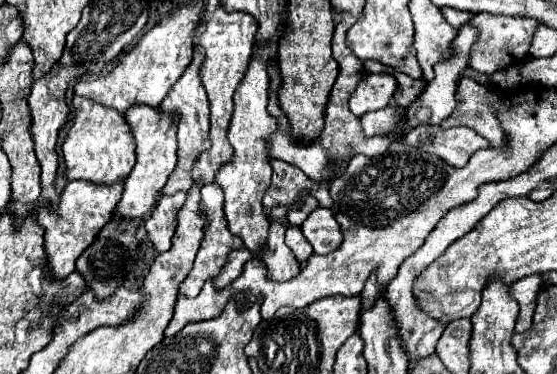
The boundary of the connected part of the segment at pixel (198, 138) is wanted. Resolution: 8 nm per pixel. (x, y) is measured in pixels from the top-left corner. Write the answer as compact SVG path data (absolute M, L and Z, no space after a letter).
M195 49L193 61L189 63L185 73L181 75L179 83L171 89L171 93L161 103L161 107L165 107L165 111L179 113L179 121L177 121L177 127L179 127L179 131L177 131L177 141L179 141L177 155L179 155L179 161L177 161L175 171L169 175L161 195L173 195L177 191L185 191L187 193L189 187L193 185L193 177L191 177L193 163L199 157L199 153L209 147L209 101L207 101L207 93L205 93L201 77L199 77L201 61L203 61L203 53L201 53L201 49Z

